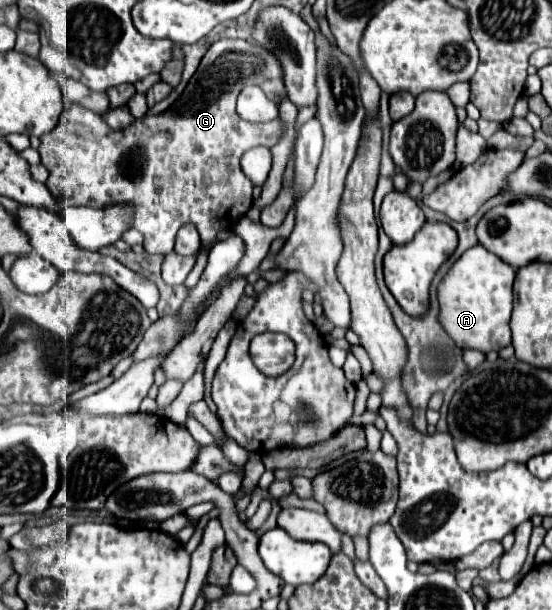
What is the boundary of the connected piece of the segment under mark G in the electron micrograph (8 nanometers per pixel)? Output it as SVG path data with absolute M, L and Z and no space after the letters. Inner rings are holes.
M223 38L209 46L179 100L157 116L147 114L139 120L133 120L133 124L127 128L115 130L99 114L93 114L77 102L69 102L59 118L57 128L41 136L39 154L43 166L49 170L49 178L45 182L49 192L65 206L83 204L91 208L109 208L115 204L131 204L131 228L143 234L143 248L149 254L167 254L163 262L165 284L183 284L195 264L195 256L185 258L171 254L179 228L193 224L197 232L205 236L205 240L213 240L221 228L233 228L239 220L237 212L247 212L253 204L253 184L241 172L239 158L253 146L277 144L283 132L279 118L273 122L245 122L243 118L237 118L235 102L241 88L247 84L259 84L271 98L275 98L275 102L279 102L281 94L285 94L285 86L281 82L281 66L269 52L261 50L261 46L257 46L253 40Z

